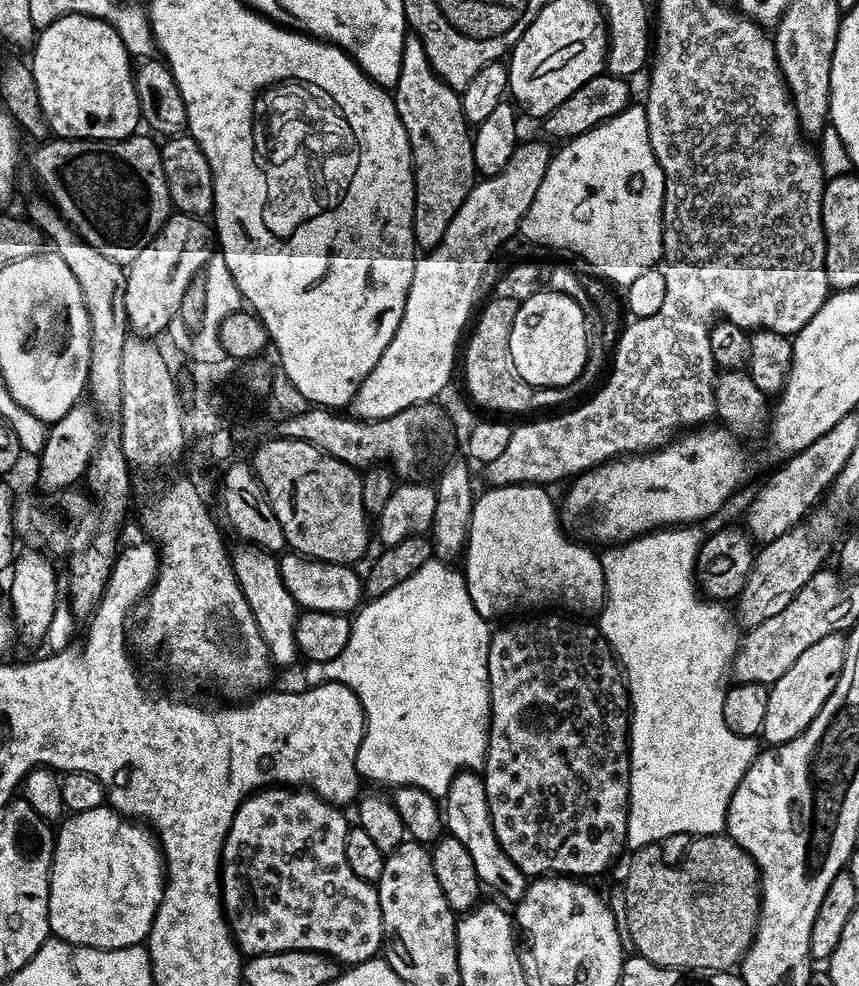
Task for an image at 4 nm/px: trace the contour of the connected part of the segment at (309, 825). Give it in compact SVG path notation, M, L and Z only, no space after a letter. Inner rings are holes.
M269 786L263 790L257 790L238 806L230 822L230 830L226 834L224 849L220 855L220 898L224 901L224 918L228 921L228 929L236 939L236 947L245 957L286 950L302 950L330 956L341 965L351 966L373 959L379 953L376 952L379 948L381 951L386 937L380 894L369 881L358 878L358 874L350 870L350 862L346 862L346 834L350 827L350 820L348 821L340 812L343 811L337 805L326 802L316 792L301 790L296 786Z

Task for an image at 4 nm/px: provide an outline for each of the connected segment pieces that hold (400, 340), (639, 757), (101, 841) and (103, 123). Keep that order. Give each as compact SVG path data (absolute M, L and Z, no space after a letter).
M536 140L517 143L510 162L498 174L485 176L470 190L466 202L458 206L458 214L454 214L454 222L446 226L446 234L442 234L442 242L436 248L429 248L417 259L414 266L414 278L410 282L410 290L406 298L406 306L402 314L402 322L398 322L398 330L394 330L394 338L390 338L390 346L382 350L382 358L366 374L364 381L358 386L350 405L350 412L357 420L385 420L415 404L427 404L437 399L436 395L448 384L452 376L452 367L458 364L458 348L456 343L466 332L466 325L473 315L472 303L476 300L476 291L480 288L480 279L484 276L484 264L492 260L496 251L503 249L508 241L517 235L520 222L526 210L530 210L530 202L534 202L534 194L538 194L538 186L542 186L542 178L546 178L550 151L544 144Z
M669 526L654 532L645 532L632 540L603 549L600 565L604 571L605 605L598 613L598 627L604 640L612 647L612 655L620 663L628 685L630 719L628 721L628 761L630 762L630 794L628 795L628 848L635 850L644 844L660 844L671 836L695 838L697 836L715 836L725 831L728 822L730 798L742 782L746 770L754 762L758 751L758 740L754 736L739 736L726 726L722 718L722 702L726 691L724 679L729 679L732 659L738 647L738 628L734 616L723 603L713 602L698 591L696 583L696 559L700 553L702 532L696 526Z
M101 806L71 813L55 829L54 839L56 851L48 874L49 933L84 947L143 945L166 879L164 858L155 835L143 823L133 822L111 806Z
M63 16L42 29L31 52L30 67L37 83L38 99L53 137L66 140L125 140L139 129L136 127L141 127L138 94L134 90L134 64L114 26L93 16Z

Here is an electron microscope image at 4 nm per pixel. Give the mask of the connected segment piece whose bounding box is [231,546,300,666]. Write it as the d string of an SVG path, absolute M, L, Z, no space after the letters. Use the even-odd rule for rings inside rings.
M259 546L240 547L244 548L231 553L232 569L238 578L242 594L246 594L246 602L250 602L250 610L254 610L254 620L258 622L258 630L262 630L262 638L266 642L272 663L276 666L292 664L300 656L296 645L298 605L290 590L286 590L286 582L282 582L280 561L273 553Z

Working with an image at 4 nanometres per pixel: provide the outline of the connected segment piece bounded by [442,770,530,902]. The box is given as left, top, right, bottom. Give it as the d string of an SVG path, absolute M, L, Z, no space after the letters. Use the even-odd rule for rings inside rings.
M465 770L455 776L447 794L442 797L442 824L447 835L458 838L458 842L470 850L470 858L474 858L474 870L478 870L478 878L485 889L493 888L509 902L515 902L524 896L530 883L529 877L518 870L516 862L510 859L506 850L502 850L500 839L494 830L483 775Z

